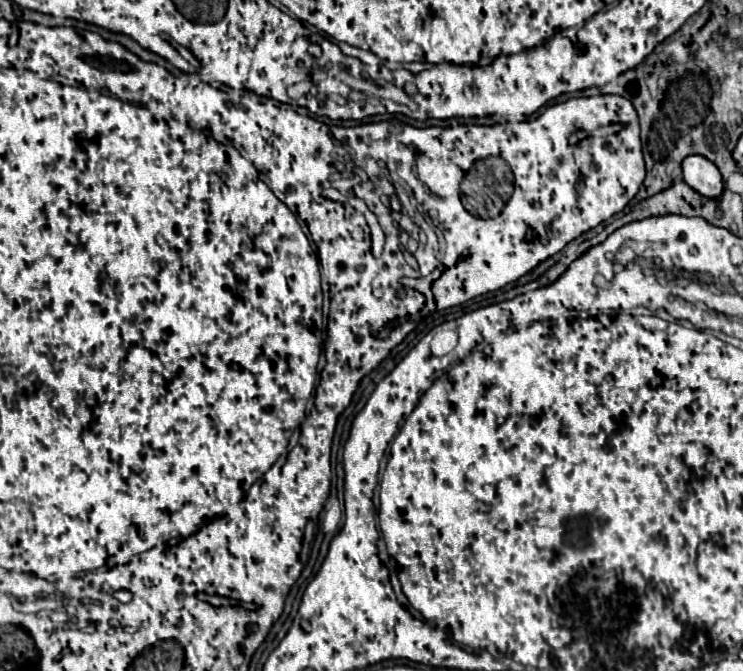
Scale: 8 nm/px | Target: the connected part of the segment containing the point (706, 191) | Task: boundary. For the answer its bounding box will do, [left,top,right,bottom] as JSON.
[681,155,723,197]

